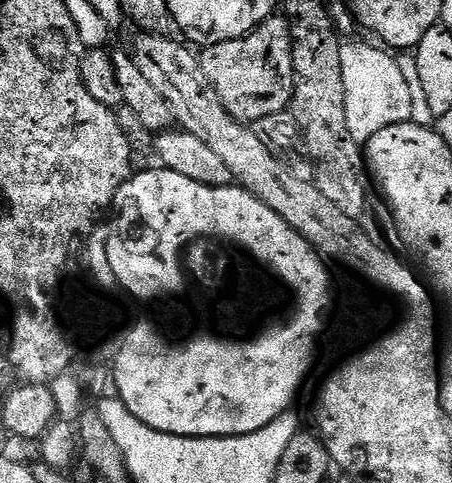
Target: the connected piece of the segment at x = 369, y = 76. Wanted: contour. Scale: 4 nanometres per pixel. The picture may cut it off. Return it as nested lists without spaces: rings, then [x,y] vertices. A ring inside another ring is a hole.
[[[347,41],[341,49],[341,73],[345,81],[345,121],[349,121],[353,137],[363,145],[379,131],[411,119],[411,94],[399,68],[398,58],[382,46],[374,46],[366,47],[363,43]]]

